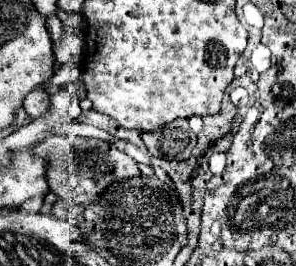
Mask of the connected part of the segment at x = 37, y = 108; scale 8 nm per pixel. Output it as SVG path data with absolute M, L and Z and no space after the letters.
M42 89L30 91L26 95L26 99L24 99L24 111L28 115L32 115L32 117L44 115L46 109L48 109L48 105L50 105L50 95L46 91L42 91Z

